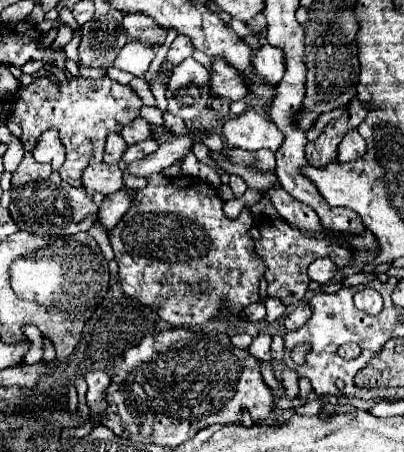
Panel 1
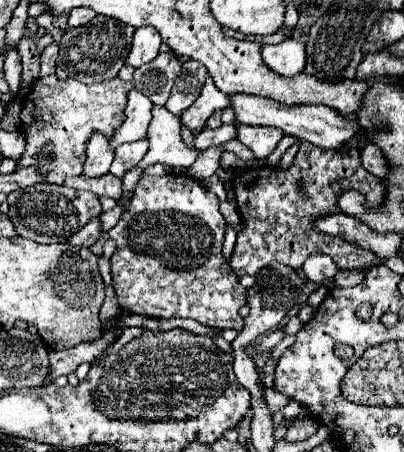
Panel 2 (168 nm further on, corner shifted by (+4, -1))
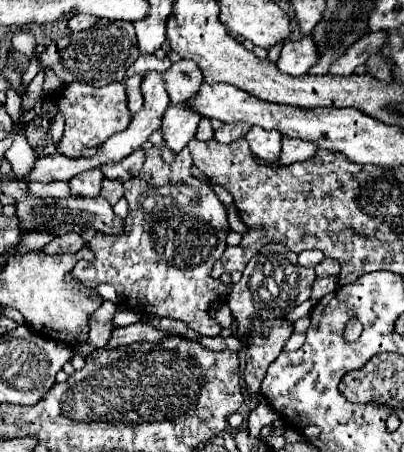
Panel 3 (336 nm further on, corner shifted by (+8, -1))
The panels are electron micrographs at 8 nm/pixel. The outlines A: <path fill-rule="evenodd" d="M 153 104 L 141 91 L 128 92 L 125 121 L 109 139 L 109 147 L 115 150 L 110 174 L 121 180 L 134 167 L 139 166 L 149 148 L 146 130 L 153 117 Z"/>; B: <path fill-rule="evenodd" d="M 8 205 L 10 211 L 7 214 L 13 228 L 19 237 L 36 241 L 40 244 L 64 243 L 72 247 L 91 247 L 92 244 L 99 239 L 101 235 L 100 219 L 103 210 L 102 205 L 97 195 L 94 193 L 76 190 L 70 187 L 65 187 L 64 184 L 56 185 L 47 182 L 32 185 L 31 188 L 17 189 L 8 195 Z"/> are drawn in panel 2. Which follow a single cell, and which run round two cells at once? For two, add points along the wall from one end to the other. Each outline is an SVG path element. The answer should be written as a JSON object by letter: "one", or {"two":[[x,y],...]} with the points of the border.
{"A":{"two":[[145,138],[123,142],[115,150]]},"B":{"two":[[98,218],[91,219],[66,241]]}}

